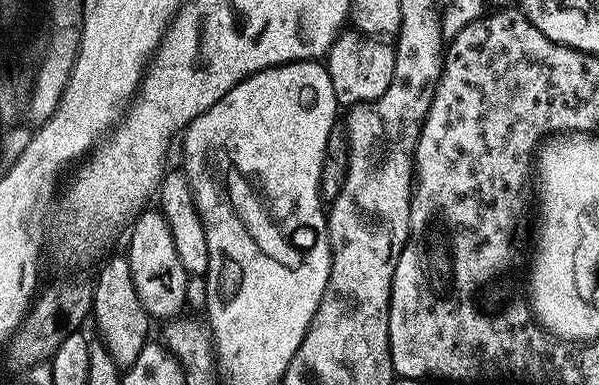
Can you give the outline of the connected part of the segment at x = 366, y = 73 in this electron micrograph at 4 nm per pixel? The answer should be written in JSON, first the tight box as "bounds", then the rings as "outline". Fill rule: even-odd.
{"bounds":[325,31,395,106],"outline":[[[344,31],[340,33],[325,58],[327,74],[333,83],[333,95],[340,106],[368,105],[385,95],[385,87],[393,79],[395,50],[390,44],[366,33]],[[351,32],[351,33],[350,33]]]}

